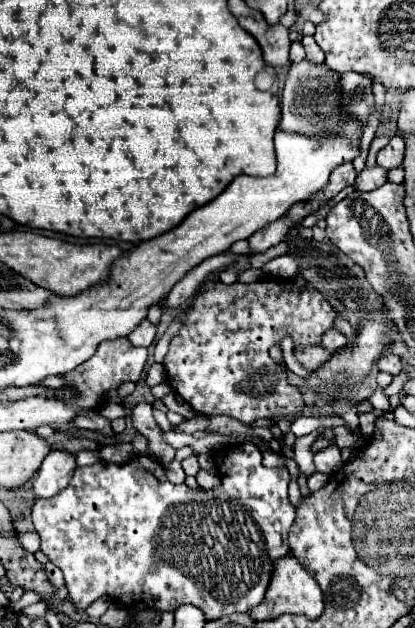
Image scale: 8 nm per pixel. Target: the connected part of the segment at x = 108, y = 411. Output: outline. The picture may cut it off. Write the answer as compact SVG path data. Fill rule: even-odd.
M108 402L107 405L104 405L99 413L109 421L126 416L123 406L113 402Z

